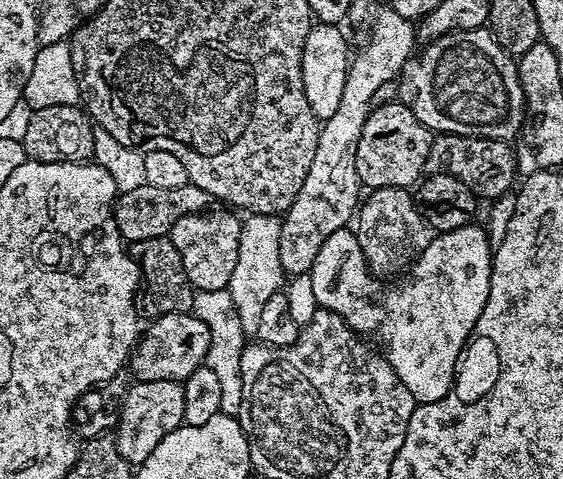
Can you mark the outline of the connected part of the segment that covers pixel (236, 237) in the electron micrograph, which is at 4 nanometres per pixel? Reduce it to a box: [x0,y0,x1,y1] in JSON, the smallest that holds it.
[168,207,243,290]

